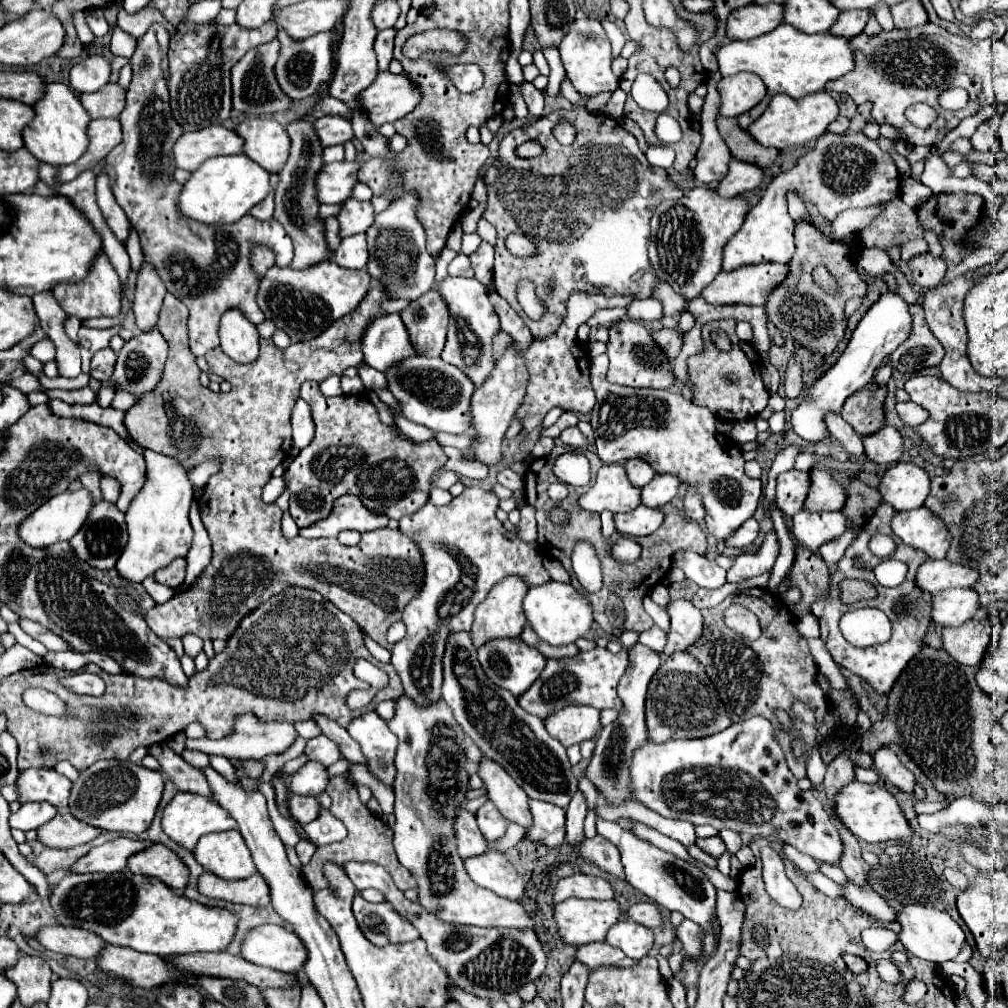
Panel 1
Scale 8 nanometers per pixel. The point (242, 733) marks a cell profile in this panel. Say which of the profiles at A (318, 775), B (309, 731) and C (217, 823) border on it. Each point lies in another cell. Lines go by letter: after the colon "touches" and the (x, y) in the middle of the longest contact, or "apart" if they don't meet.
A: apart
B: touches (294, 730)
C: apart

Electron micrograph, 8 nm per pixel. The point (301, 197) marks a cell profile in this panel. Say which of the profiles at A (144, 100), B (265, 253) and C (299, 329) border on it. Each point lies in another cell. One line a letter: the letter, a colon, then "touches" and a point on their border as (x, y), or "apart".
A: touches (289, 235)
B: apart
C: touches (311, 266)

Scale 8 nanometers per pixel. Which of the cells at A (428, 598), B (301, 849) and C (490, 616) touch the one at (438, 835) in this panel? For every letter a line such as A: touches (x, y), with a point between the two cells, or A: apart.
A: touches (418, 703)
B: apart
C: apart

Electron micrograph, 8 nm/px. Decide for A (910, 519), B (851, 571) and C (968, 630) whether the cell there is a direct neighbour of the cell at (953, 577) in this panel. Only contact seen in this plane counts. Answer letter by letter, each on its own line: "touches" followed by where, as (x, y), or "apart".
A: touches (936, 559)
B: touches (917, 583)
C: apart

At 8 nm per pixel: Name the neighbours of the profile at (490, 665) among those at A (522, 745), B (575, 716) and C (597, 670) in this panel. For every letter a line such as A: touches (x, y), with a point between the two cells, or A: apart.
A: touches (491, 680)
B: apart
C: touches (535, 680)

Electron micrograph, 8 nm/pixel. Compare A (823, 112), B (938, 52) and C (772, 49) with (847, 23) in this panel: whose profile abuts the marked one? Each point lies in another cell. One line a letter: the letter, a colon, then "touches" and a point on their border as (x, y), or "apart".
A: apart
B: touches (856, 35)
C: touches (837, 35)

